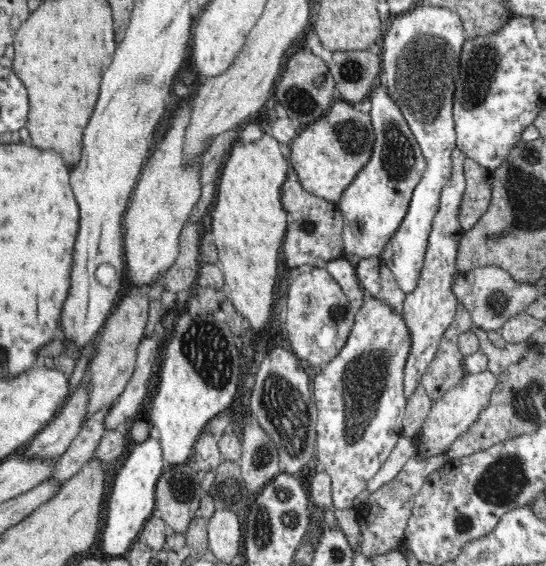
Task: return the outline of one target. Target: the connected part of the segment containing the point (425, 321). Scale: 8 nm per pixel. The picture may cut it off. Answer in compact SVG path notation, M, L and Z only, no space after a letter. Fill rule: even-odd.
M457 147L451 152L451 178L446 182L440 194L440 207L436 216L432 220L432 231L428 238L428 246L424 256L423 268L419 274L419 284L415 286L413 292L406 294L405 303L402 307L404 320L408 324L412 335L412 350L407 356L405 363L404 393L406 400L411 398L415 388L420 386L425 372L435 360L438 352L438 345L441 338L448 332L452 322L458 312L458 299L451 288L451 276L457 272L457 278L461 272L457 268L455 258L457 258L457 246L459 240L463 238L465 231L459 221L459 208L461 208L461 198L465 192L465 171L463 162L466 154Z

